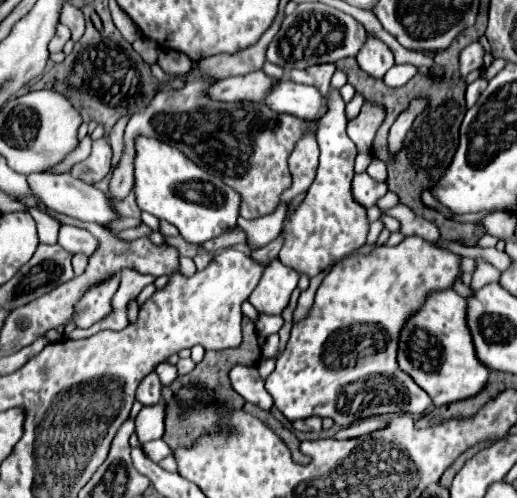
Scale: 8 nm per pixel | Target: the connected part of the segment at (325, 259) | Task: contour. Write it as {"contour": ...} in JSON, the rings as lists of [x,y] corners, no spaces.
{"contour":[[[330,90],[328,96],[332,104],[328,104],[328,112],[324,120],[320,120],[320,132],[316,134],[320,146],[320,166],[310,190],[306,192],[304,202],[300,202],[282,224],[284,244],[278,256],[282,264],[294,268],[300,274],[306,274],[308,278],[320,274],[334,262],[362,248],[366,244],[370,226],[366,208],[362,208],[352,196],[352,168],[358,150],[346,134],[348,118],[344,114],[344,100],[340,98],[338,90]]]}

